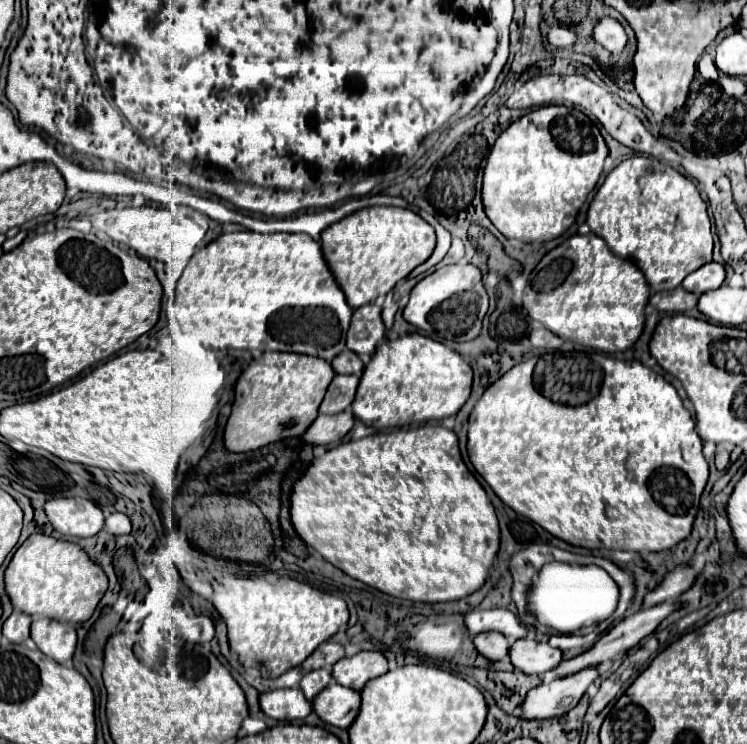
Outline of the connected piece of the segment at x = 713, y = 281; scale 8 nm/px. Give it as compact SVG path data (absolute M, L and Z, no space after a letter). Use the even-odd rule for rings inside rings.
M709 262L709 264L701 266L699 270L695 270L691 276L687 276L681 286L683 286L685 290L701 296L701 294L707 292L707 290L719 288L719 286L723 284L723 280L725 280L725 270L723 270L723 266L717 264L717 262Z

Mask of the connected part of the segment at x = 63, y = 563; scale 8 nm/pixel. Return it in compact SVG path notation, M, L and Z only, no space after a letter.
M31 534L13 554L5 570L5 592L13 608L57 622L85 622L107 590L105 572L73 542Z

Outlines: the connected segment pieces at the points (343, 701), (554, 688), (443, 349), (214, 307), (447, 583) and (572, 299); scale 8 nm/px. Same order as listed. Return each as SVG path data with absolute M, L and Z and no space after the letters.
M335 680L313 700L313 712L327 724L349 728L359 712L359 692L339 686Z
M585 670L583 674L573 674L571 678L559 678L549 684L541 684L527 692L521 704L523 720L543 720L567 714L579 698L585 694L589 684L597 680L595 670Z
M421 334L381 342L365 366L351 404L353 416L373 430L455 416L471 394L473 370L451 348Z
M231 232L231 234L223 234L217 240L209 242L205 248L197 250L193 254L193 258L189 260L189 264L185 266L179 282L177 282L177 292L175 292L175 314L177 320L181 324L189 324L193 328L193 332L197 334L199 342L207 348L239 348L239 350L247 350L252 357L259 358L265 350L277 350L277 352L297 352L297 354L309 354L309 356L317 356L323 358L327 362L331 362L343 348L345 348L345 334L349 328L349 320L351 320L351 308L345 302L343 292L339 290L327 262L323 260L321 248L313 238L307 238L307 234L257 234L257 232Z
M419 426L411 430L397 430L397 432L377 432L359 440L343 442L331 450L327 450L321 458L315 458L311 466L306 468L301 478L293 484L291 492L291 524L299 538L315 548L327 562L331 562L335 568L343 570L347 576L361 580L367 586L373 586L389 596L405 598L411 602L451 602L461 600L475 590L479 590L489 574L489 568L493 566L493 558L499 550L499 524L495 516L495 508L489 502L485 490L479 486L475 476L467 470L467 466L461 460L457 436L453 430L447 430L443 426Z
M593 232L581 236L575 234L563 244L553 248L543 260L549 266L553 260L567 258L573 262L569 276L551 292L535 292L531 286L523 294L523 306L527 314L541 322L547 330L563 340L599 348L605 352L631 348L643 332L645 304L649 298L649 284L643 272L629 260L615 256L603 238Z

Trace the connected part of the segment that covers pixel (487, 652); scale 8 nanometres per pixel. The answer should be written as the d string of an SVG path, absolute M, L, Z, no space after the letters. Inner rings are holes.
M487 632L487 634L477 634L473 638L475 648L479 654L483 654L487 660L503 660L509 654L509 642L503 634L499 632Z

